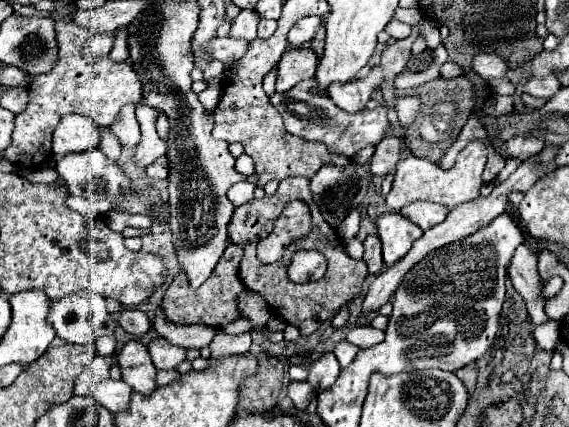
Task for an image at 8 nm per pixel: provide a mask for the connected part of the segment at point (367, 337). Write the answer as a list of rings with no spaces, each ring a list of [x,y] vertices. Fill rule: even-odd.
[[[362,324],[362,326],[356,326],[348,332],[348,342],[356,344],[358,348],[370,348],[370,346],[376,346],[378,342],[384,340],[384,332],[382,330],[376,330],[372,328],[370,324]]]

